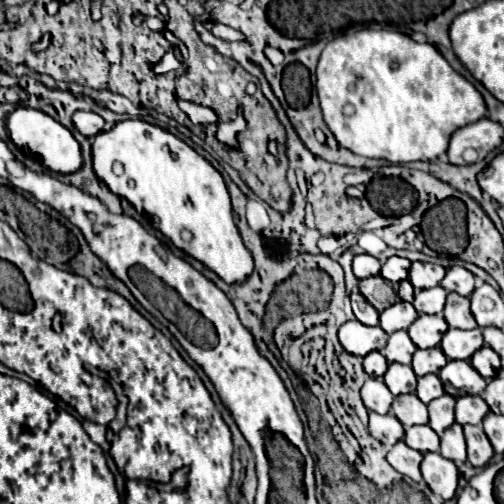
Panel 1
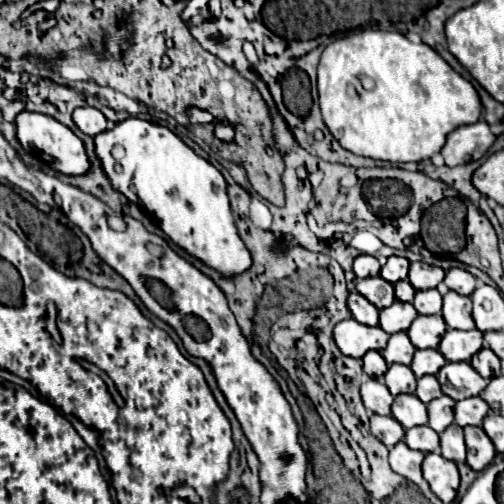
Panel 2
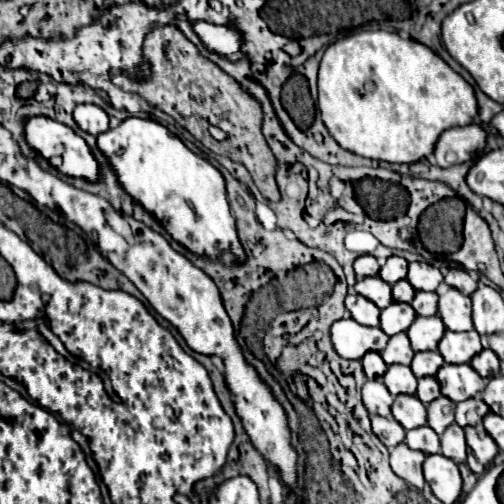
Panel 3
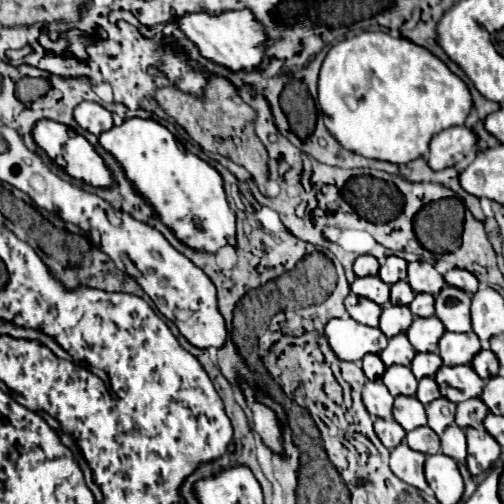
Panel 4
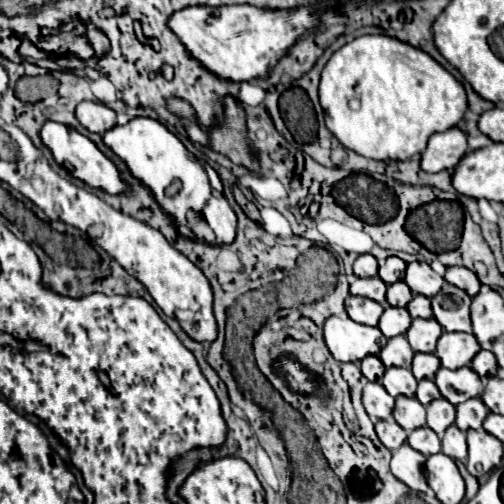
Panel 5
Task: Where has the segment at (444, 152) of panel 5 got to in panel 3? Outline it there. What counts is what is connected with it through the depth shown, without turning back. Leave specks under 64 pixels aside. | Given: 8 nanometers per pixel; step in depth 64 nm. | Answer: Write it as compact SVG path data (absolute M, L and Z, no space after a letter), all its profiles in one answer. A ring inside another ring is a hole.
M480 124L448 128L440 134L434 146L434 158L440 168L464 164L478 158L486 144L486 132Z

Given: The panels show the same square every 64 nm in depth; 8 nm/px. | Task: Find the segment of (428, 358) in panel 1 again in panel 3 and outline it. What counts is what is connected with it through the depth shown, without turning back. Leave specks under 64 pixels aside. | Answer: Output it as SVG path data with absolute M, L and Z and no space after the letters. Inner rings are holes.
M434 350L434 352L416 352L410 368L416 378L422 376L436 376L438 368L444 364L444 358Z

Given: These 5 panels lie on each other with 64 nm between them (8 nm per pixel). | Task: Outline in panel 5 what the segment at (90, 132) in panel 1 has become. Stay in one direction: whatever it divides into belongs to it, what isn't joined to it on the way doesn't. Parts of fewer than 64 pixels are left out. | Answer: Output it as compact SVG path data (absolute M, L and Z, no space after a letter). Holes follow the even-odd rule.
M80 102L76 108L76 118L90 132L104 134L116 126L116 112L100 102Z

